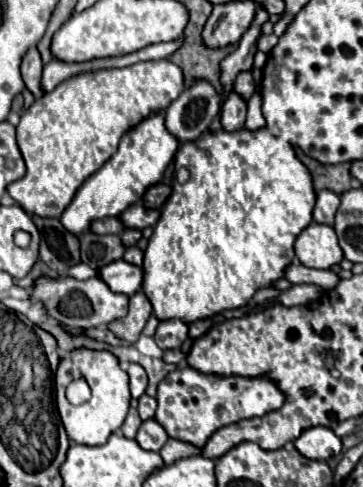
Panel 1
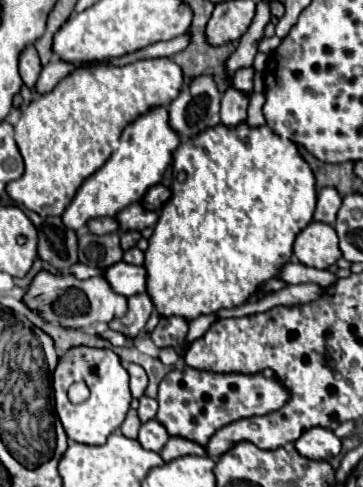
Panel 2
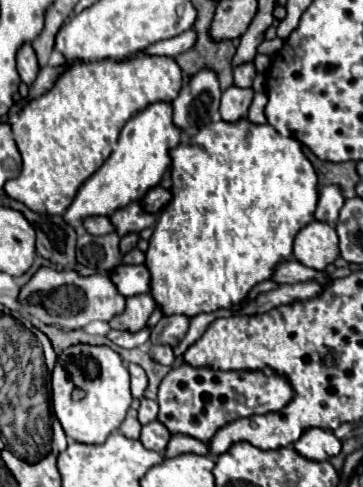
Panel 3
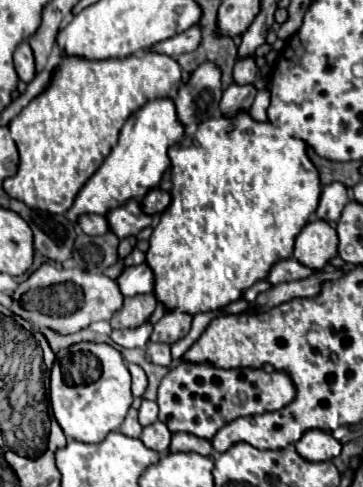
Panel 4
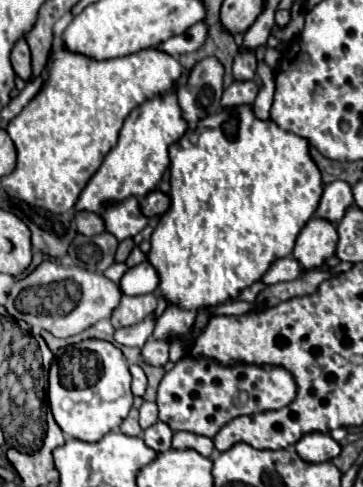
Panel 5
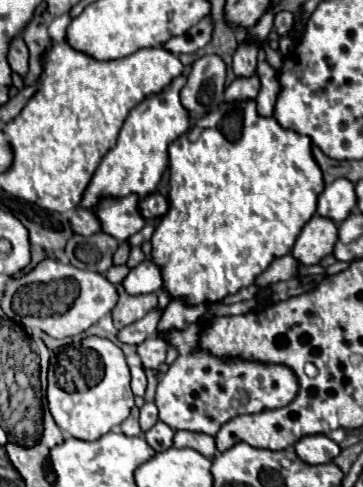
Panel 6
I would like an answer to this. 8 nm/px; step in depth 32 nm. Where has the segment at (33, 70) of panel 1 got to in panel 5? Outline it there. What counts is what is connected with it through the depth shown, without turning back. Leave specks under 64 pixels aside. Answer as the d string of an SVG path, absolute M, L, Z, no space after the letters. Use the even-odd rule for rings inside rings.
M20 38L14 48L12 48L12 54L10 54L10 62L12 62L12 68L14 72L24 80L28 82L28 76L30 76L30 50L28 50L28 44L24 38Z

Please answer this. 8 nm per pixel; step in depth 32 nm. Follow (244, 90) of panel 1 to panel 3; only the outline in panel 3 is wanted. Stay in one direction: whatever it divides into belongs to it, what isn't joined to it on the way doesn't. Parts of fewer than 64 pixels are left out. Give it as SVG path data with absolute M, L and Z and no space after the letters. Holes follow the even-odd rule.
M244 62L244 64L238 64L238 66L234 68L234 84L240 86L240 88L252 86L254 76L256 76L254 62Z

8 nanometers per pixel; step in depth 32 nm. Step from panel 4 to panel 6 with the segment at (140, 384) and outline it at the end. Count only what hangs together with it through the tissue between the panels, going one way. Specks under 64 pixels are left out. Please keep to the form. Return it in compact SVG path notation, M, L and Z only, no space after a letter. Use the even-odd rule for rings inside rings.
M138 362L130 364L130 372L132 372L132 392L134 392L134 396L144 396L146 372L144 372L142 364L138 364Z

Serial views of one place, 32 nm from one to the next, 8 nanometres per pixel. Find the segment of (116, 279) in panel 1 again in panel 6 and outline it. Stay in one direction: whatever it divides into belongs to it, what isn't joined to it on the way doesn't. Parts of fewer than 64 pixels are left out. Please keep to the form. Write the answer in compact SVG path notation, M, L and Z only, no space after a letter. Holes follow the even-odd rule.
M146 258L142 264L130 270L130 274L124 278L124 288L128 294L148 294L158 292L164 284L162 280L162 268L154 264L154 260Z

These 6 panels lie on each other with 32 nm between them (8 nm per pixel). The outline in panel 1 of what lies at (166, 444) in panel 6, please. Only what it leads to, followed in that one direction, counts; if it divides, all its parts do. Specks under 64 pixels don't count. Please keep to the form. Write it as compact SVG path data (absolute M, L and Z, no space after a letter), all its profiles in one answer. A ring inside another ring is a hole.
M146 420L142 422L138 434L136 434L136 442L144 448L144 450L152 450L158 452L168 440L166 430L156 422L156 420Z

